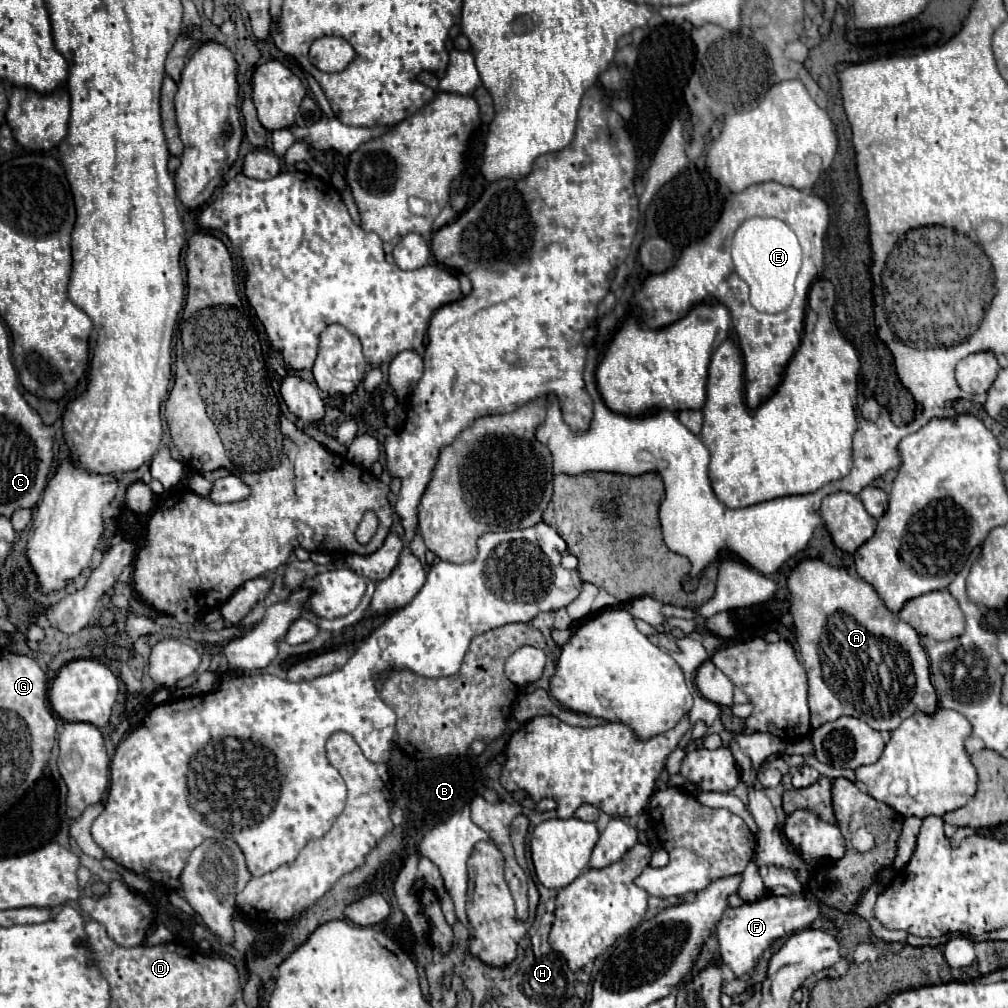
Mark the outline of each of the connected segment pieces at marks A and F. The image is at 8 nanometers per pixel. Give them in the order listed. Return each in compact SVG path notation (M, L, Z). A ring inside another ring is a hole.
M821 559L801 561L791 571L787 585L791 591L795 637L809 675L811 727L817 729L841 715L851 715L863 719L877 731L893 731L915 711L933 713L937 709L937 693L929 679L929 659L919 643L917 631L905 621L899 621L899 617L885 607L873 585L861 577L851 577L843 567L833 567Z
M767 895L755 903L743 903L739 907L727 907L719 927L719 955L721 961L733 969L737 977L747 975L753 971L757 959L763 955L763 951L779 937L787 937L799 929L809 927L819 917L819 903L807 897L777 897Z

